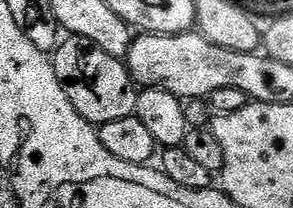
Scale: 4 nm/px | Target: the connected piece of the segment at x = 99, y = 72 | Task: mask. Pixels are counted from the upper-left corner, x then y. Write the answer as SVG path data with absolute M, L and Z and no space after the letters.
M68 37L57 46L54 62L58 81L62 81L62 89L66 89L66 97L70 97L70 105L78 109L78 113L87 123L99 125L106 121L119 121L122 117L130 117L136 113L136 96L138 85L132 74L121 60L110 57L96 43L89 39Z

